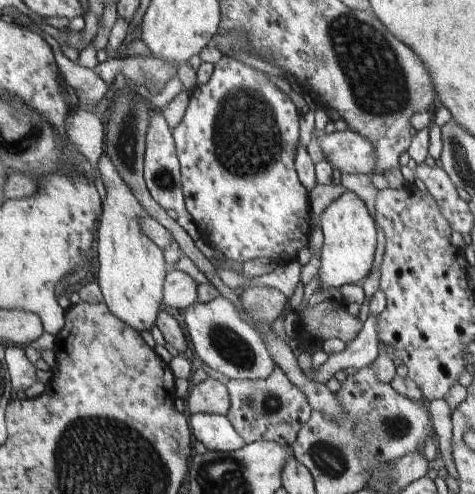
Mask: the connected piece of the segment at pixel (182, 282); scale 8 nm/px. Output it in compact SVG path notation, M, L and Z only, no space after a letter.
M172 270L165 279L163 303L174 309L190 307L199 301L199 284L188 273Z

